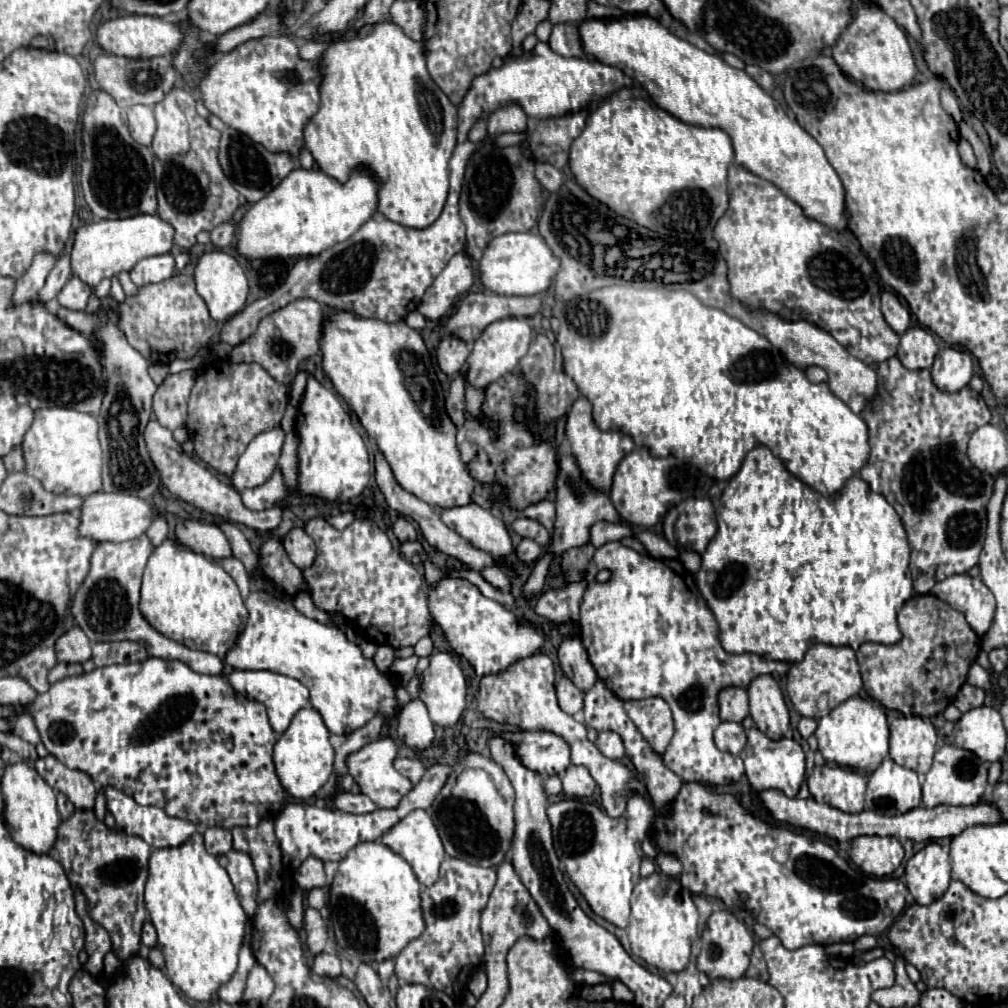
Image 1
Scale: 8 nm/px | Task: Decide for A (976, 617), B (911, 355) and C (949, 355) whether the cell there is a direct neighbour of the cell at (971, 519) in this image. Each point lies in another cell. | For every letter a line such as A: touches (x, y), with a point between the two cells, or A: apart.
A: touches (946, 577)
B: touches (908, 368)
C: touches (939, 389)

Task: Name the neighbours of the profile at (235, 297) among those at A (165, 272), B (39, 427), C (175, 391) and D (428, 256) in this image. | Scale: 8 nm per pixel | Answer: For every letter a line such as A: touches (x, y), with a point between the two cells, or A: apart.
A: apart
B: apart
C: apart
D: touches (235, 313)

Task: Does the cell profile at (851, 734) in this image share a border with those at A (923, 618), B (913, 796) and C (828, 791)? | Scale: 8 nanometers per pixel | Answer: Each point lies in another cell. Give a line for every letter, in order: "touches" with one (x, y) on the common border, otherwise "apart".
A: touches (878, 702)
B: touches (878, 766)
C: touches (851, 768)

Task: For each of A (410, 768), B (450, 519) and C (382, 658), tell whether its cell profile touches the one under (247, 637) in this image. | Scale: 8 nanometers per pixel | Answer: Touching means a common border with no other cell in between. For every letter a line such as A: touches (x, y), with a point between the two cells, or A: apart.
A: apart
B: apart
C: touches (378, 668)

